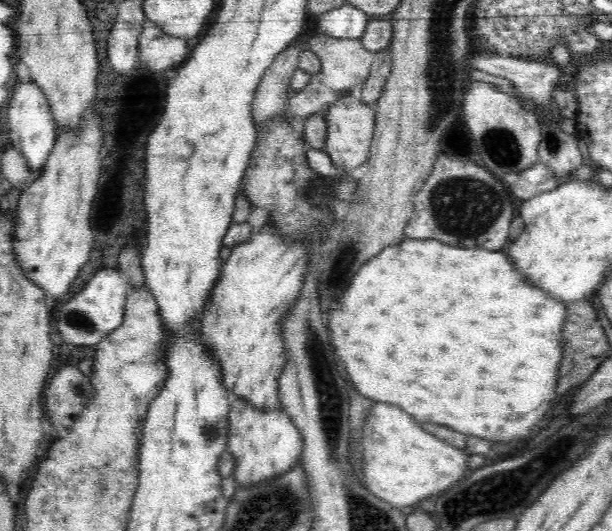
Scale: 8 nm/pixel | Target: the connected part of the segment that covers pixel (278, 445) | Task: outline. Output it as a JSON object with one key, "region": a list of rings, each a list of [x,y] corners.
{"region":[[[233,397],[227,419],[227,451],[235,457],[233,474],[238,487],[253,486],[256,482],[282,475],[298,464],[303,452],[303,439],[295,423],[283,409],[259,411],[249,401]]]}

